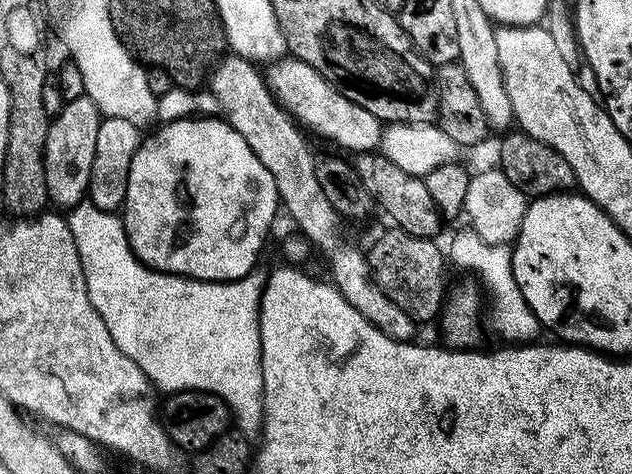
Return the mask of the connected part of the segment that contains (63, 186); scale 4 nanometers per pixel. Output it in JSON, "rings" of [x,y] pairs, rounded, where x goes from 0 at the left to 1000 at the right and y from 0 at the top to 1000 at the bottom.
{"rings":[[[136,203],[109,209],[98,224],[95,238],[81,249],[71,297],[71,382],[81,426],[109,441],[122,437],[138,414],[161,245],[150,215]]]}

